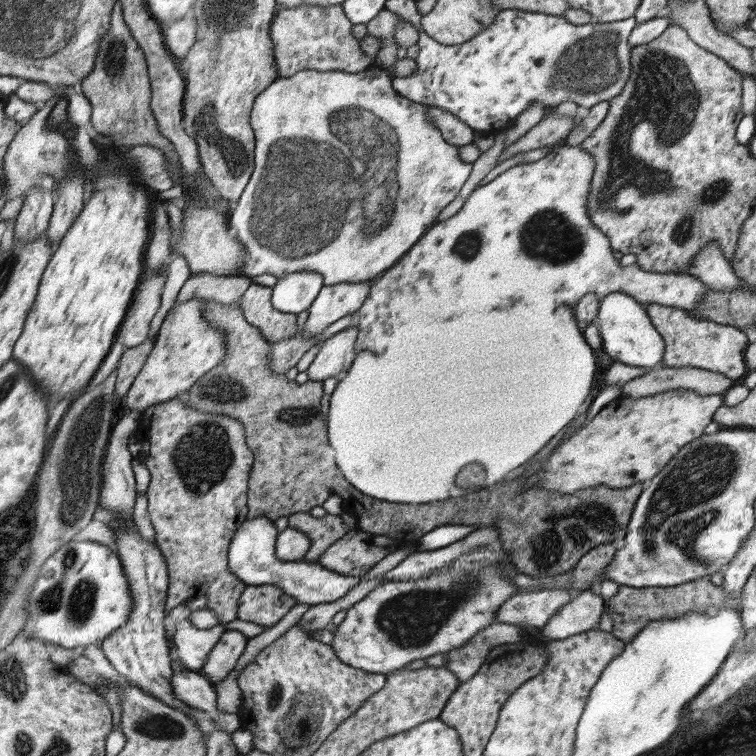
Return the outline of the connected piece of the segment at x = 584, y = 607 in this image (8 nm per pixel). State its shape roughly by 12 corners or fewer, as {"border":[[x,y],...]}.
{"border":[[580,592],[539,631],[564,640],[599,628],[605,600]]}

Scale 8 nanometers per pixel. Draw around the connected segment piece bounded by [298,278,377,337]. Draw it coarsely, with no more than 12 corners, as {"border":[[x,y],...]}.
{"border":[[377,278],[324,285],[298,331],[314,337],[362,308]]}

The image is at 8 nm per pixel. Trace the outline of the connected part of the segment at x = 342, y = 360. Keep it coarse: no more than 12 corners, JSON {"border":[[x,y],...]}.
{"border":[[356,327],[322,341],[309,380],[339,380],[356,358]]}

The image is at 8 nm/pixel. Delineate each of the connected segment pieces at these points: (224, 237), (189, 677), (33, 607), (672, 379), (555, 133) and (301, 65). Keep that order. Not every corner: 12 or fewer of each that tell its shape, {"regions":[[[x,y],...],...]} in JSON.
{"regions":[[[182,208],[171,253],[190,272],[243,274],[246,250],[224,215]],[[176,670],[172,691],[204,712],[216,710],[213,684],[200,672]],[[71,541],[24,600],[28,635],[79,652],[130,620],[116,551]],[[659,365],[624,383],[642,398],[668,390],[721,394],[736,379],[710,370]],[[548,112],[520,140],[509,144],[496,165],[512,155],[562,143],[574,119]],[[342,5],[279,7],[279,77],[374,66]]]}

